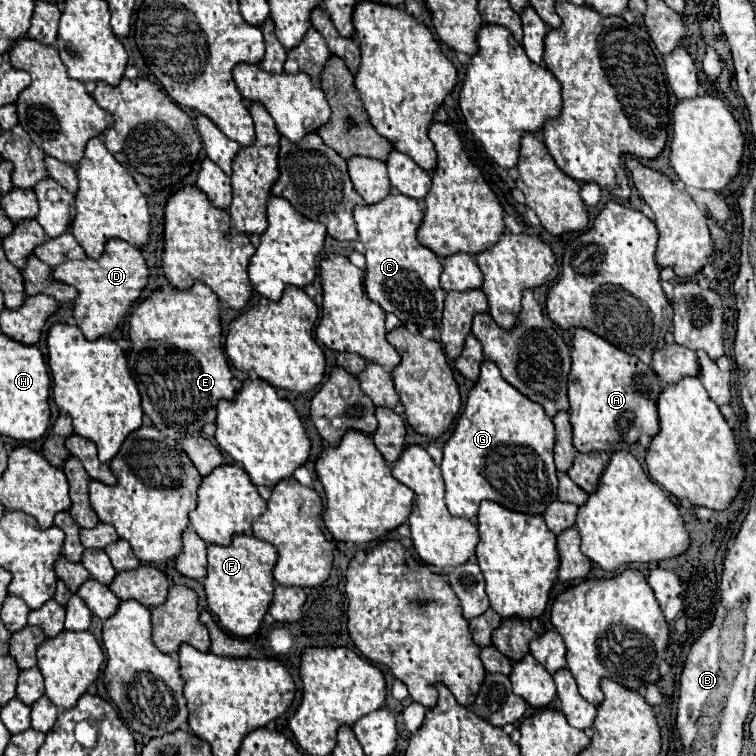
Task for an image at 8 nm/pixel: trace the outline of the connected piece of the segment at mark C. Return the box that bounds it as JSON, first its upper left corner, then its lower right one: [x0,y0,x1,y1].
[354,191,446,327]

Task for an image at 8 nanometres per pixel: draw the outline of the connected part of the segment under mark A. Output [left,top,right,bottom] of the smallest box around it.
[570,327,664,453]

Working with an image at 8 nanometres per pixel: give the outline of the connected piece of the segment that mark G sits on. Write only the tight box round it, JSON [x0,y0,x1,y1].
[442,359,556,519]

